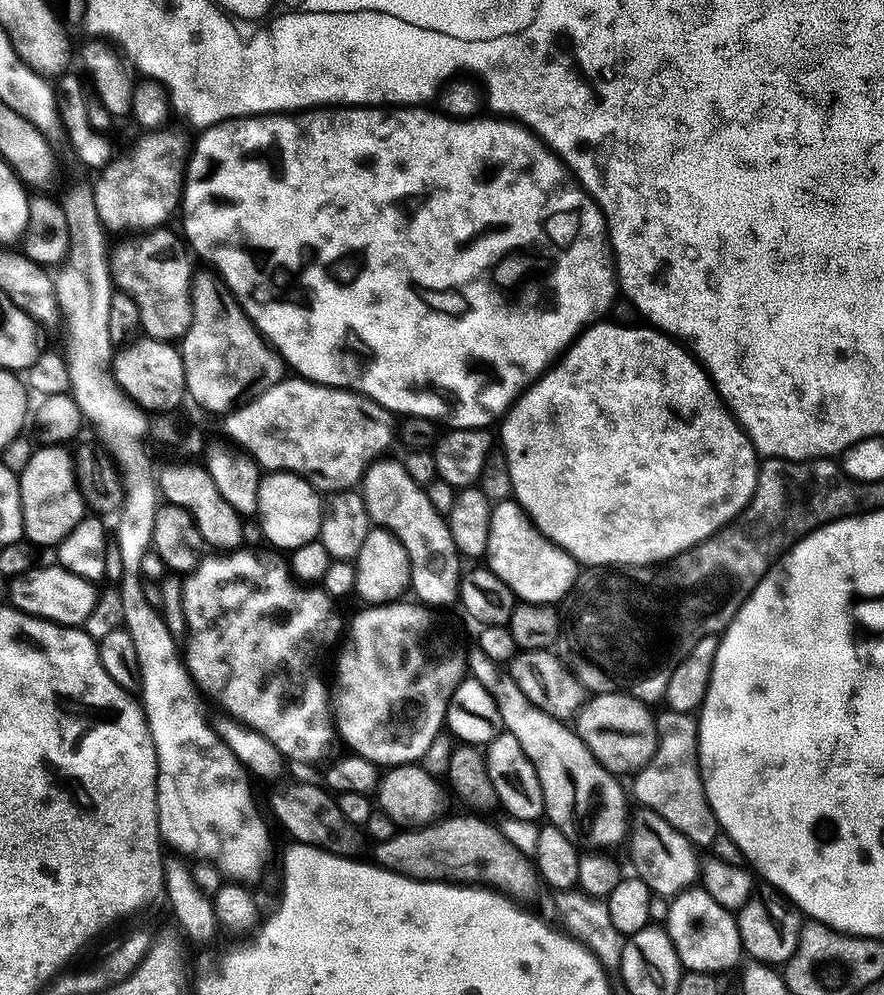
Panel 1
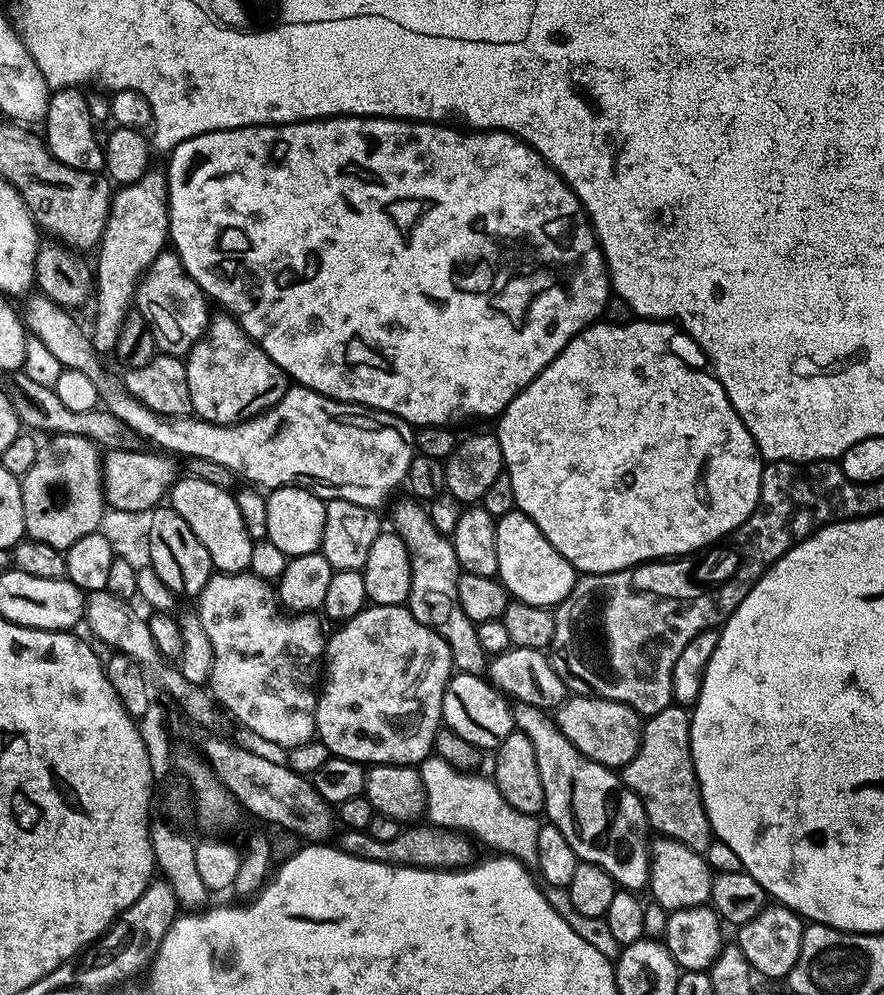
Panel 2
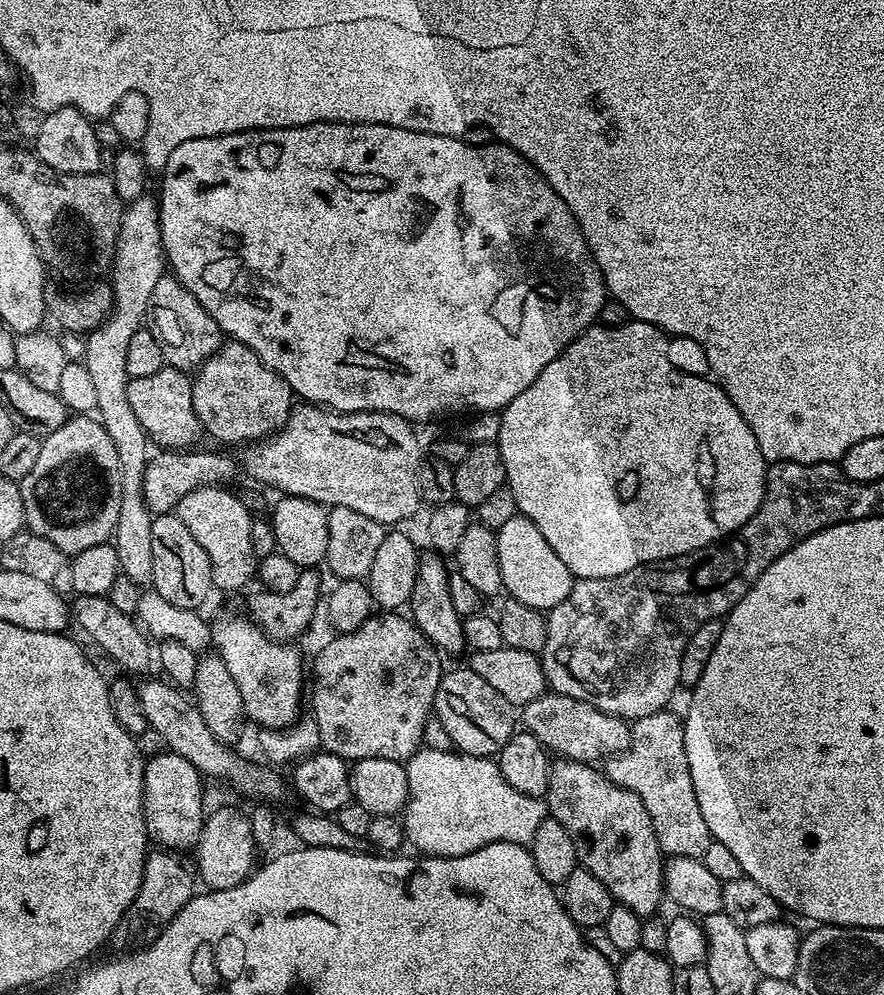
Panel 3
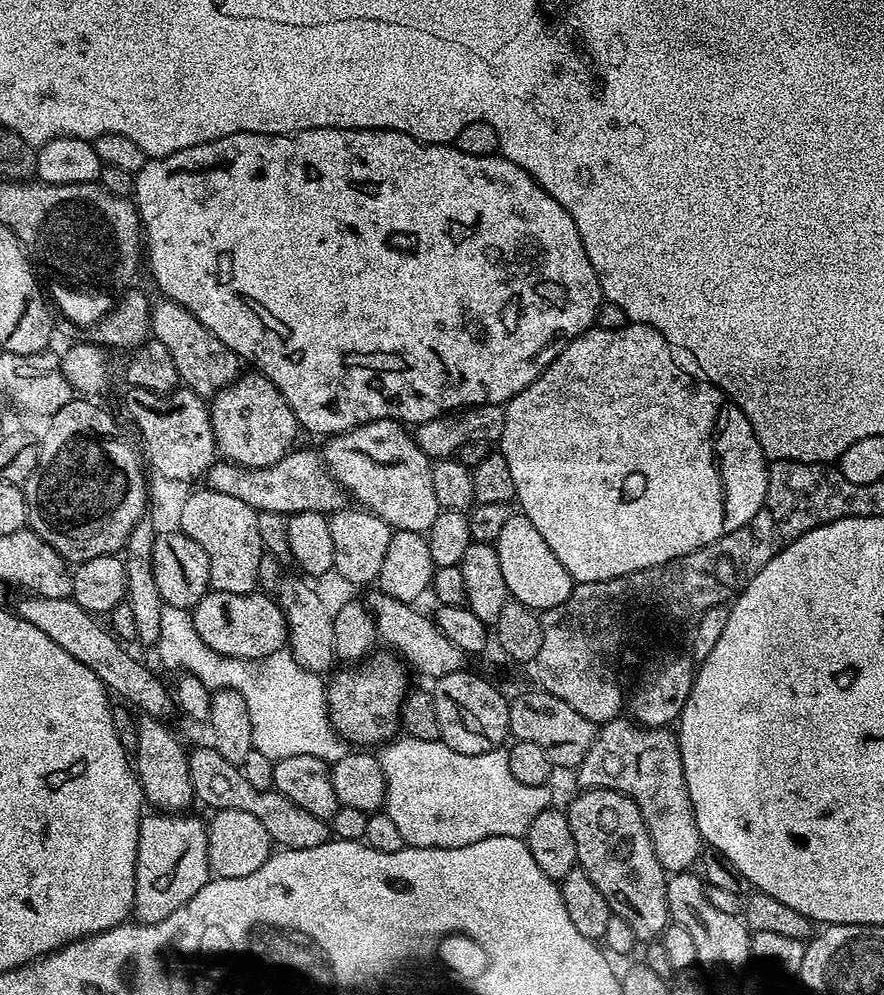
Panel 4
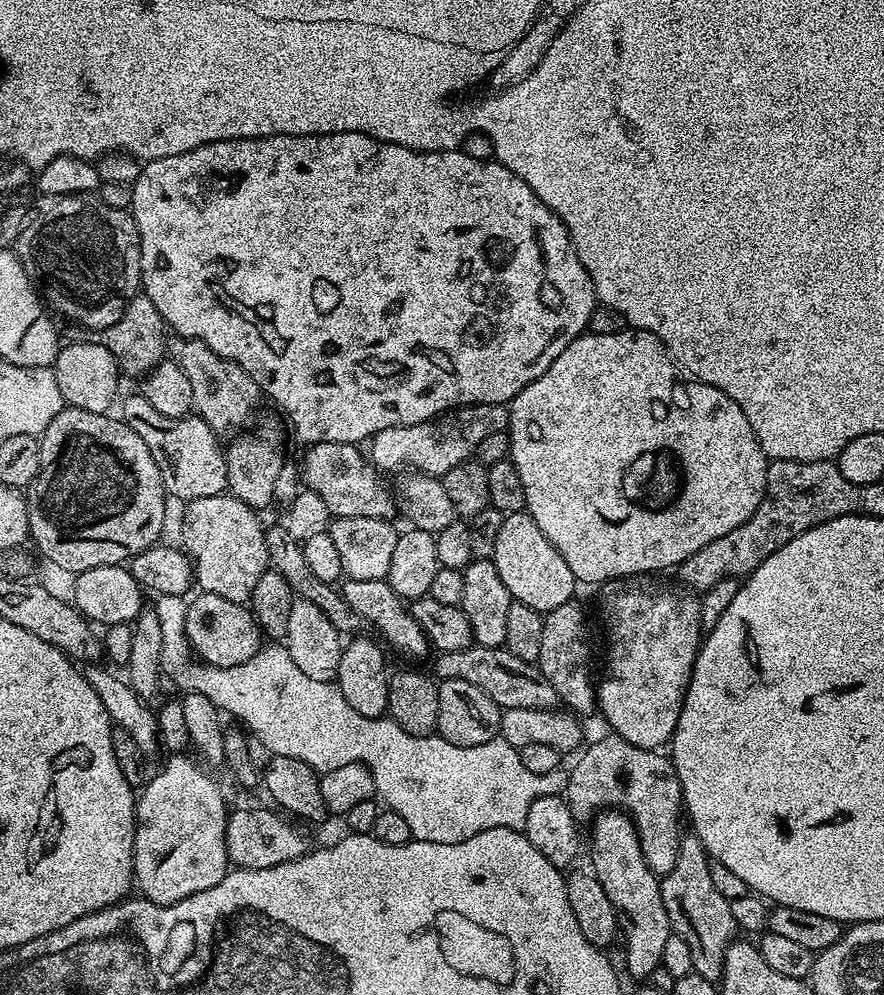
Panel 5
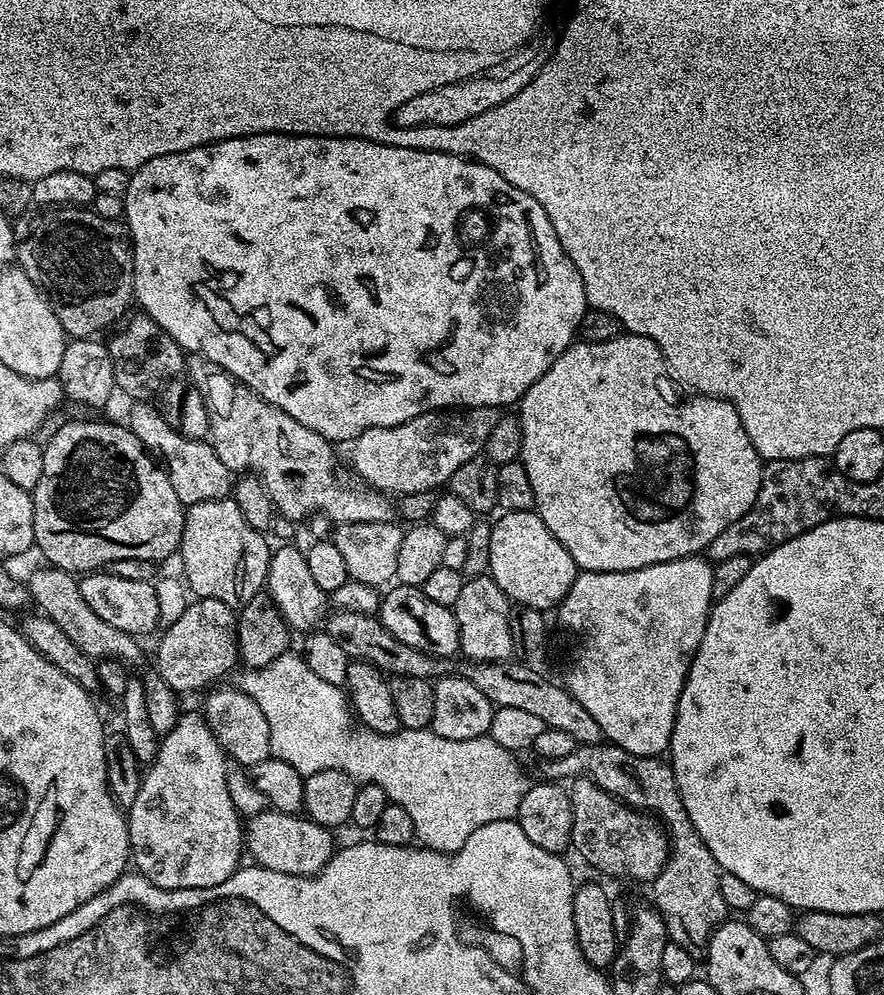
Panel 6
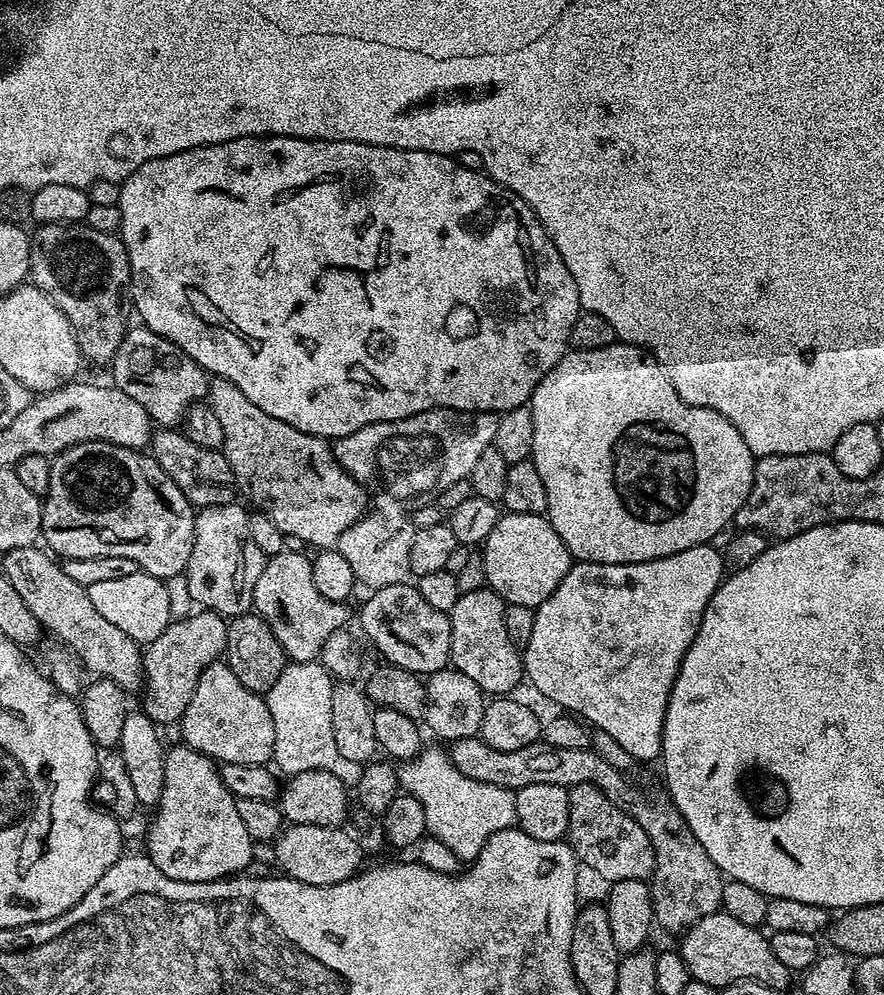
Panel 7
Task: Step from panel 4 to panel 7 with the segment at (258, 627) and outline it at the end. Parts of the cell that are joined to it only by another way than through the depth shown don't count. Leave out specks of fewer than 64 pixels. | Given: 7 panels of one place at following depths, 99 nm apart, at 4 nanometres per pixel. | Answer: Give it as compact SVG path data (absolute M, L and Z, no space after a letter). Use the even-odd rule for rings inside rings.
M196 610L185 620L173 620L166 630L162 630L162 634L158 634L158 638L154 638L154 642L150 642L143 649L146 691L143 693L145 696L142 710L157 726L175 725L183 716L186 706L190 706L190 698L194 698L198 678L211 664L217 663L223 657L227 633L228 625L225 617L217 612Z

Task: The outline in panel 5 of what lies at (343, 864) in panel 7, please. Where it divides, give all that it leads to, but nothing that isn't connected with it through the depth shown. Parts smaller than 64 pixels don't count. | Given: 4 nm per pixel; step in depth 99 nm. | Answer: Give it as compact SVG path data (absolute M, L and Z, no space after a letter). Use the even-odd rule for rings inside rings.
M240 808L237 812L236 809L229 811L226 822L226 850L229 861L237 869L273 868L296 860L309 851L310 844L304 841L303 834L295 828L297 825L285 819L279 811L268 808Z

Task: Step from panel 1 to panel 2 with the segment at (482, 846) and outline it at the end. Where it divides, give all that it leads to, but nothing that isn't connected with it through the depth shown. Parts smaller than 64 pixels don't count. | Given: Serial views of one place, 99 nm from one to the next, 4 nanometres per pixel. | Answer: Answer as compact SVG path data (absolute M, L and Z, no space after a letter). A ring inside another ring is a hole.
M420 826L401 827L398 838L394 838L390 842L378 842L374 838L370 838L367 831L354 832L344 830L339 833L339 836L341 836L340 841L338 841L338 847L340 851L363 860L395 864L402 868L463 870L477 859L476 852L472 849L473 841L465 833L435 826L427 826L428 828L416 827Z

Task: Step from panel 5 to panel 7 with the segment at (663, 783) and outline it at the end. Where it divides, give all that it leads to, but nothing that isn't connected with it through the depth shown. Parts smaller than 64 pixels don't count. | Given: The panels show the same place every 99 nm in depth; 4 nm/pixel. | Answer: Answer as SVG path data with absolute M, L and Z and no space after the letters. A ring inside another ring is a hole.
M579 784L568 789L570 822L567 843L576 851L576 859L592 872L597 872L605 882L614 880L647 881L656 868L656 855L646 830L630 818L602 790L593 784Z

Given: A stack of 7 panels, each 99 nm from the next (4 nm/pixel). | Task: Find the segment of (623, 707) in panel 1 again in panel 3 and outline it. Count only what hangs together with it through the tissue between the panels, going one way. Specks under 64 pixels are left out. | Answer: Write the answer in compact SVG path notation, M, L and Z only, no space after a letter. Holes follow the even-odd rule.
M555 694L539 696L534 698L534 702L523 705L522 728L534 734L549 753L565 760L577 760L579 764L604 762L609 756L624 752L632 733L629 721L620 716L606 714L578 698Z

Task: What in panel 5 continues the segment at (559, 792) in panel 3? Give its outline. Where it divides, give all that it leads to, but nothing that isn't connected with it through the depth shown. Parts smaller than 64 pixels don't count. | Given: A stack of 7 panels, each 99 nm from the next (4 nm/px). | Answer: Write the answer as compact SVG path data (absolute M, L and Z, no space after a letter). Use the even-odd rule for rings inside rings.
M601 810L596 813L594 819L591 821L590 827L592 827L592 865L590 865L590 871L593 876L598 878L598 882L602 882L602 890L606 890L606 898L610 898L610 906L614 906L614 910L616 911L616 923L619 931L622 933L622 940L624 936L624 964L628 967L628 972L632 976L651 977L652 971L655 970L655 968L661 967L660 959L662 958L662 950L666 946L666 938L670 938L674 935L672 927L670 926L670 918L666 914L666 906L662 906L660 880L652 873L650 866L646 866L646 858L642 854L642 846L640 845L640 839L636 833L636 824L627 812L621 812L619 810Z

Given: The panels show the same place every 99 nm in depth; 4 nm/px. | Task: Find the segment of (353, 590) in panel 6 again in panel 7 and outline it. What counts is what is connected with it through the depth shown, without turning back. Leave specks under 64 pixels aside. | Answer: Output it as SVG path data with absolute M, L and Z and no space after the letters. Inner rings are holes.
M285 550L277 556L267 557L264 561L262 574L258 574L258 582L254 586L254 598L252 606L255 615L260 616L274 630L274 638L282 646L285 657L297 664L306 664L315 661L321 655L321 648L330 634L343 629L348 623L348 607L345 602L332 602L330 598L322 598L314 586L314 574L312 573L312 561L300 552Z

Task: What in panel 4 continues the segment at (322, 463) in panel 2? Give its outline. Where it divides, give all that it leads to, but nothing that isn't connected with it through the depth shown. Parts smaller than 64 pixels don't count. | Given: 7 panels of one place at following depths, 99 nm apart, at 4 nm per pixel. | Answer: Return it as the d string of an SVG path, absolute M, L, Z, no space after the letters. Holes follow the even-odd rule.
M372 420L368 424L363 424L358 426L354 430L349 432L340 432L337 436L327 437L323 441L324 448L322 447L322 455L325 464L328 466L328 472L335 478L336 481L340 483L340 487L344 489L345 493L349 497L352 496L357 500L359 507L361 509L367 510L372 513L372 515L382 518L382 522L386 522L391 528L398 532L419 532L421 534L427 533L430 526L434 526L434 518L441 512L441 506L438 502L438 498L434 498L434 486L430 483L430 470L432 469L432 464L430 463L430 458L428 457L421 448L416 444L415 435L401 421L399 420Z

